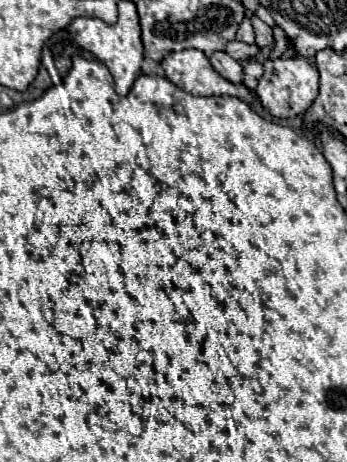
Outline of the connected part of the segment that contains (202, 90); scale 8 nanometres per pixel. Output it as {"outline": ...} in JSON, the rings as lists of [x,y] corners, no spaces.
{"outline":[[[182,49],[170,51],[162,61],[160,67],[166,73],[166,79],[172,81],[176,87],[192,93],[192,95],[232,95],[244,101],[252,101],[250,89],[242,83],[234,85],[212,69],[208,57],[198,49]]]}

